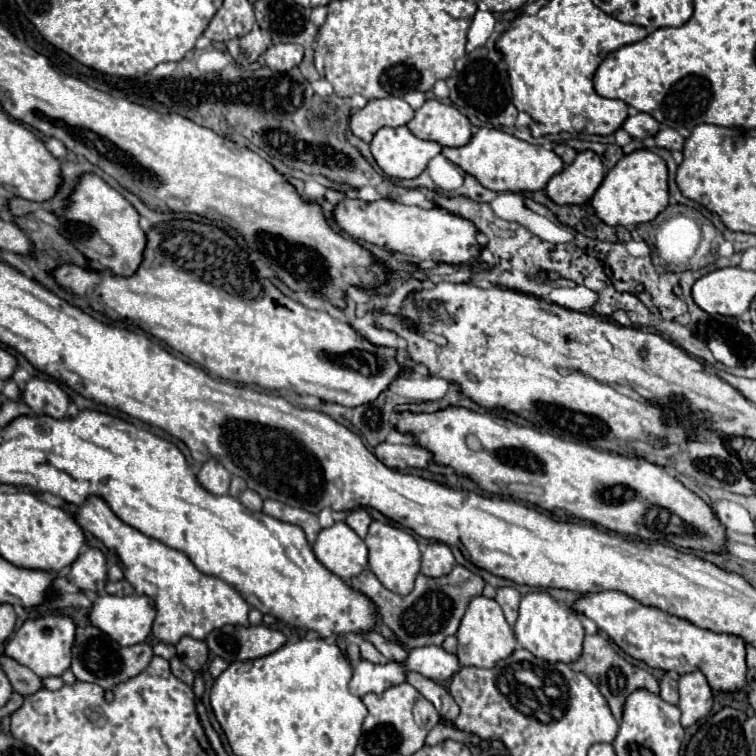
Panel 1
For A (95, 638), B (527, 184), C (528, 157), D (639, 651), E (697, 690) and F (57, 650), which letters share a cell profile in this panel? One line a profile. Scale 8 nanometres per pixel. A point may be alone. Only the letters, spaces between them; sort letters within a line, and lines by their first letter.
A
B C
D
E
F

